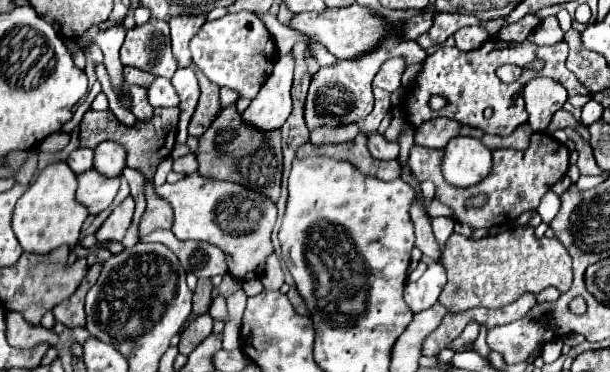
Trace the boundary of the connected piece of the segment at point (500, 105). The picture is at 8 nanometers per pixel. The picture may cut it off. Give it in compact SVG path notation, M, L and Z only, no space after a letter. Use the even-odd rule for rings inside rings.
M528 39L524 43L498 43L498 41L486 41L482 47L474 49L474 51L460 51L456 46L442 46L434 55L428 55L422 71L418 75L418 83L414 81L412 87L408 87L406 97L404 97L404 113L406 119L412 125L422 125L434 117L452 117L458 123L470 125L470 127L480 127L484 133L490 135L510 135L518 125L528 121L528 113L524 109L524 101L520 97L520 89L522 85L530 79L530 77L546 76L560 82L569 93L569 97L581 94L593 96L589 91L574 77L572 71L568 71L566 67L566 57L568 57L568 43L556 43L550 47L540 47L534 43L528 43ZM532 59L544 59L544 69L542 71L532 71L526 65ZM504 63L512 63L516 67L522 67L522 75L514 81L514 83L502 83L496 77L496 67L504 65ZM432 95L442 95L448 103L444 109L440 111L432 111L430 109L430 97Z

